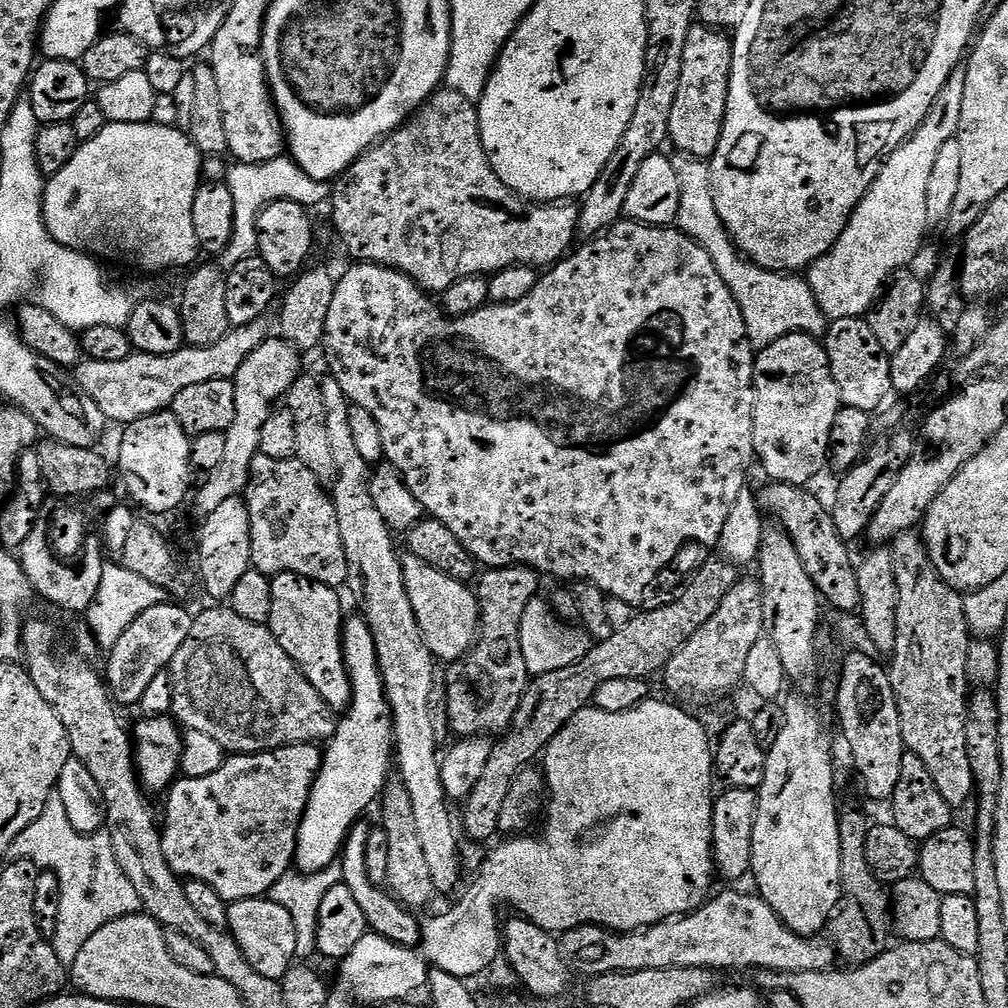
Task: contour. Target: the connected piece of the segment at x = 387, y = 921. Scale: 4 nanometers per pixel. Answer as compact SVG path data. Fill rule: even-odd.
M357 822L344 839L344 847L340 849L338 863L340 865L340 878L350 890L350 894L358 901L362 915L366 917L369 929L378 933L382 938L392 940L395 944L416 946L420 943L422 924L415 920L413 913L405 908L387 887L370 882L370 874L366 870L366 842L370 842L373 825L371 823Z

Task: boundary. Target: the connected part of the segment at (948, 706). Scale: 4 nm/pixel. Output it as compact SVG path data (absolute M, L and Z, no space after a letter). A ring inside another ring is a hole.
M919 531L902 532L894 537L890 542L892 549L892 557L894 558L894 578L898 586L898 622L896 623L896 645L890 653L890 667L888 668L888 677L894 686L894 698L898 706L898 714L902 722L902 738L904 739L904 747L909 752L918 754L918 758L922 758L922 763L926 765L926 770L930 770L930 778L934 778L934 786L938 786L942 798L946 798L946 802L953 810L963 809L964 805L973 799L976 783L974 782L974 774L970 770L970 754L966 754L966 710L968 709L968 698L970 695L970 685L968 683L966 664L967 650L970 643L970 633L968 631L968 623L966 622L966 610L964 609L964 596L957 592L955 588L951 588L942 578L942 574L938 574L938 570L934 566L934 562L930 558L930 554L924 545L924 537Z

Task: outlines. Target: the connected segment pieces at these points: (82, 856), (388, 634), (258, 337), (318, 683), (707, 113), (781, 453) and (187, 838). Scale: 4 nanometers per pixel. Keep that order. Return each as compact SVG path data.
M53 794L39 818L18 834L10 852L17 861L31 862L37 869L56 873L60 883L60 905L56 933L50 939L54 954L58 954L58 962L66 966L72 965L82 946L86 946L102 926L141 911L138 890L134 890L130 878L122 874L122 866L118 866L118 858L114 858L114 846L107 831L86 833L74 830L70 818L66 818L66 806L62 806L59 794Z
M328 378L323 381L320 385L322 390L322 406L326 408L326 434L328 435L328 445L330 446L330 454L334 456L334 470L336 471L336 478L330 488L330 495L334 502L334 510L338 514L338 530L342 530L342 546L346 550L346 566L348 567L348 582L346 585L347 591L352 591L354 599L360 603L358 608L359 615L363 616L364 620L368 624L370 634L374 638L374 646L376 647L376 657L378 658L378 666L380 667L380 677L384 679L384 697L388 699L388 705L392 711L392 738L394 741L394 768L398 773L398 778L403 781L406 786L408 793L410 794L410 802L414 809L414 822L418 829L418 839L422 845L422 851L425 852L425 861L429 865L430 876L434 881L436 892L441 894L450 893L458 884L460 880L460 840L462 841L461 833L458 831L458 820L452 817L450 807L450 801L448 796L444 793L444 787L442 786L442 780L440 778L440 762L442 759L441 753L436 753L436 724L432 721L432 687L437 687L438 676L436 680L436 667L438 667L438 661L435 656L432 655L432 651L426 646L426 638L422 638L422 630L418 630L418 618L414 618L414 610L410 607L410 598L406 594L406 582L402 578L402 568L400 566L401 553L396 552L396 544L394 539L394 533L392 529L386 526L386 518L382 518L382 513L378 511L377 507L374 506L374 498L370 494L368 489L368 481L370 479L370 466L362 458L362 454L358 454L354 438L350 438L350 401L347 394L342 390L342 386L338 386L338 382L334 379Z
M256 320L253 324L232 328L226 338L222 338L222 342L214 342L214 346L185 346L169 356L133 351L132 355L122 358L122 362L84 358L74 368L74 383L87 396L94 398L94 402L98 402L98 410L102 410L105 421L112 423L113 420L119 426L127 426L143 416L165 411L174 398L186 390L186 386L232 380L242 362L246 362L249 354L269 335L266 325L264 320Z
M283 572L271 577L272 605L268 627L278 646L298 666L298 670L322 694L333 712L343 714L352 705L352 684L344 665L344 621L346 611L340 605L340 592L305 576Z
M693 23L686 38L686 50L682 50L682 78L678 78L674 110L670 110L668 140L677 148L677 153L701 158L715 154L724 125L731 77L731 39L723 31L707 24Z
M795 332L789 336L778 338L774 342L770 342L770 346L759 349L755 353L754 363L756 366L756 409L754 410L754 430L752 431L752 441L754 442L754 450L756 451L755 459L764 467L764 472L772 482L781 484L794 484L797 486L811 485L811 480L819 474L820 471L825 471L828 463L828 447L830 446L830 426L834 426L834 418L841 408L840 395L838 394L838 386L834 386L834 374L830 374L830 362L828 355L824 349L823 343L817 337L810 336L806 332Z
M288 744L285 748L276 748L273 752L254 752L251 754L232 754L224 761L224 765L214 774L206 774L206 778L180 778L167 789L168 813L162 816L162 827L160 837L162 838L162 854L166 854L166 862L174 874L184 880L197 880L206 882L206 886L214 886L218 894L229 902L234 900L245 900L255 896L267 897L272 891L274 882L282 878L293 867L296 859L296 839L298 838L298 826L302 822L302 814L308 805L310 790L316 775L320 769L322 752L315 744Z

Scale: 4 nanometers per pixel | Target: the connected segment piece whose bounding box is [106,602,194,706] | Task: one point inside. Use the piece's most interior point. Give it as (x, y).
(145, 651)

